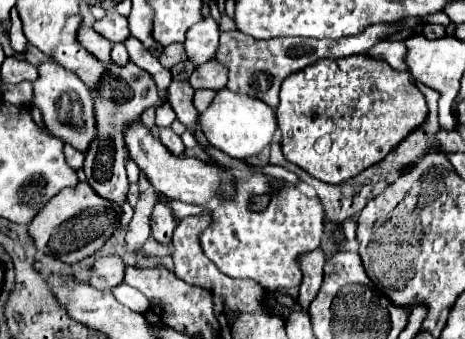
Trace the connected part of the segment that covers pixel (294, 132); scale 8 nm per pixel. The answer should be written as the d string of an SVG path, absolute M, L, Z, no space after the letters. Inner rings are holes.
M362 53L342 59L322 59L298 73L292 73L282 83L280 105L276 107L284 157L324 183L342 183L382 161L410 131L422 125L426 115L426 99L414 85L408 71L390 69L386 61L378 61Z

